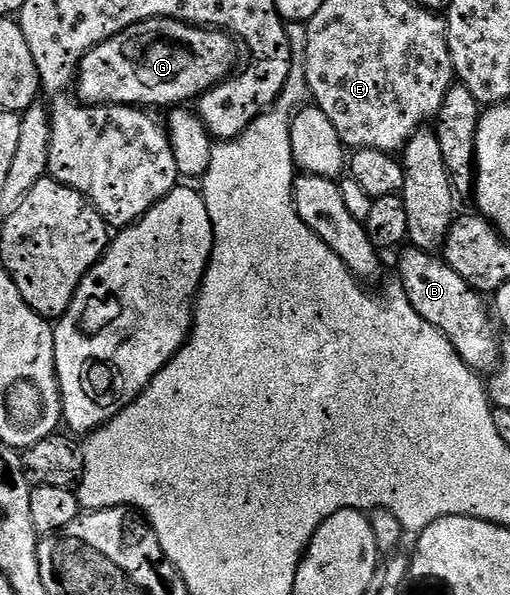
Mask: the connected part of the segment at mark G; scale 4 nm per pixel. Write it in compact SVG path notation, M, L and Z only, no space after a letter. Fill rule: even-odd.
M156 16L143 22L135 22L119 34L99 42L81 59L75 77L75 96L80 103L90 106L128 104L146 110L153 110L156 104L161 108L166 107L165 109L170 106L185 106L190 103L188 100L193 100L204 92L205 95L212 93L215 85L234 75L238 67L237 48L239 49L238 41L219 28L189 24L186 20L175 20L171 16Z

